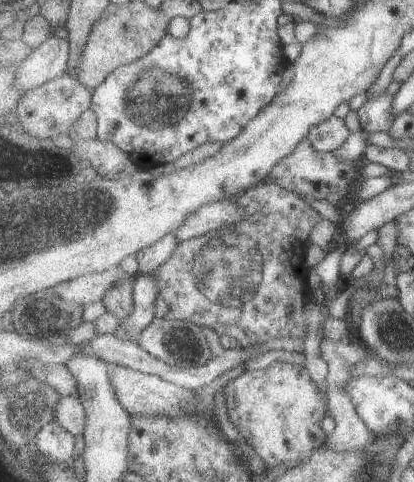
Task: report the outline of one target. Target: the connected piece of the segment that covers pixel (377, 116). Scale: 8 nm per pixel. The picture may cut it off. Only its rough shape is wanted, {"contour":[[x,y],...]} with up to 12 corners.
{"contour":[[397,94],[358,104],[366,131],[391,131]]}

